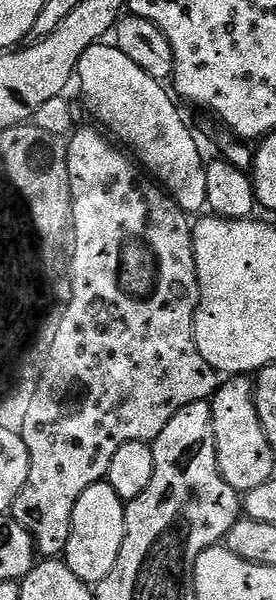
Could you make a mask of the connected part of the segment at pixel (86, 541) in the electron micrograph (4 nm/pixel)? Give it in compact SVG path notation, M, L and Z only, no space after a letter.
M105 480L97 482L95 486L84 492L84 496L80 496L80 500L76 500L76 508L72 512L72 532L68 536L64 555L66 567L72 572L76 572L76 576L81 582L87 584L102 582L104 576L108 576L108 572L112 572L112 568L116 568L116 560L120 556L120 548L124 544L125 531L126 506L122 498L116 496L116 492L110 487L109 482Z

